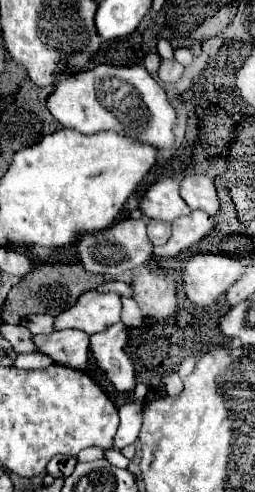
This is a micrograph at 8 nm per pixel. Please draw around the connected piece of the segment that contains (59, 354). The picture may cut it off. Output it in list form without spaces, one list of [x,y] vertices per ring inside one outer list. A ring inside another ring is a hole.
[[[79,329],[55,331],[49,337],[35,335],[33,343],[37,345],[39,351],[47,353],[57,363],[63,363],[63,365],[75,367],[75,369],[85,369],[87,367],[89,335],[81,333]]]

